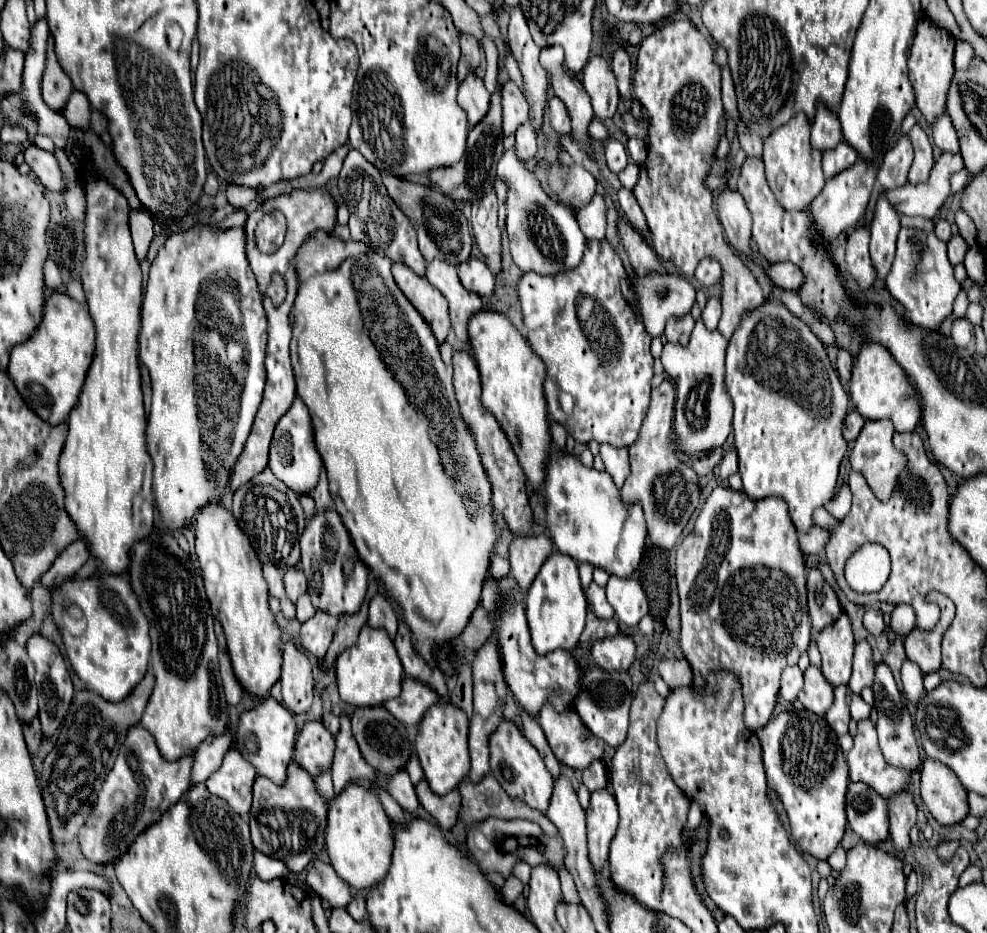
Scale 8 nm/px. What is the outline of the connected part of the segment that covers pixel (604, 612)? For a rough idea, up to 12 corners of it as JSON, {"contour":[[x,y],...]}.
{"contour":[[591,583],[587,603],[597,619],[615,617],[605,589]]}

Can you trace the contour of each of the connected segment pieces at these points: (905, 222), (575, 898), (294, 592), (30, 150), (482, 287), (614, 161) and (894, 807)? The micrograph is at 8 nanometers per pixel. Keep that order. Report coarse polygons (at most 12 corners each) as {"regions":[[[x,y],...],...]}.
{"regions":[[[901,216],[903,227],[934,232],[934,222],[922,217]],[[561,867],[559,879],[567,903],[579,903],[573,877]],[[299,567],[285,573],[285,593],[291,603],[307,593],[307,579]],[[35,143],[25,149],[25,163],[49,189],[63,189],[63,175],[53,153]],[[469,257],[459,265],[465,289],[493,297],[495,275],[485,261]],[[613,137],[603,141],[605,157],[613,173],[627,167],[627,151]],[[911,793],[889,803],[889,833],[897,851],[911,847],[917,823]]]}

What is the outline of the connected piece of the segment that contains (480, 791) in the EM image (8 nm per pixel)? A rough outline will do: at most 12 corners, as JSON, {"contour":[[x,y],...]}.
{"contour":[[489,773],[481,783],[463,779],[461,817],[467,825],[489,815],[531,819],[547,837],[555,825],[541,811],[511,799]]}

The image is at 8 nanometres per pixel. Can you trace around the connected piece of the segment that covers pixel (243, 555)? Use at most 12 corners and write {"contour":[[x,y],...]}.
{"contour":[[223,503],[195,551],[233,671],[265,697],[283,643],[261,563]]}

